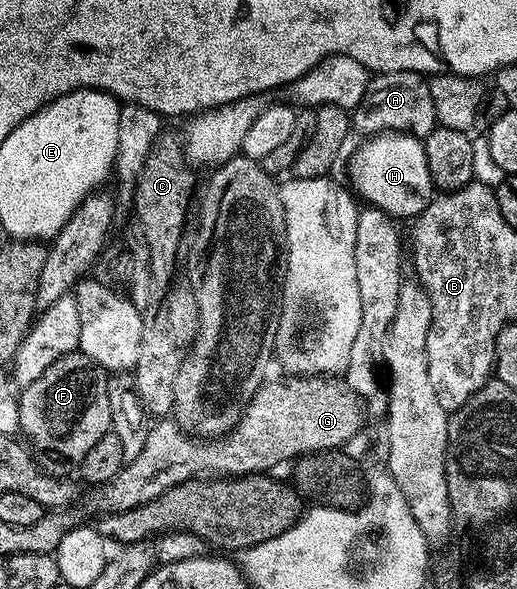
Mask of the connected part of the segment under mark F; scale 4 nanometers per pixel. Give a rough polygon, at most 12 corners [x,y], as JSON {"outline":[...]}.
{"outline":[[82,352],[21,390],[34,462],[73,474],[111,432],[107,370]]}

